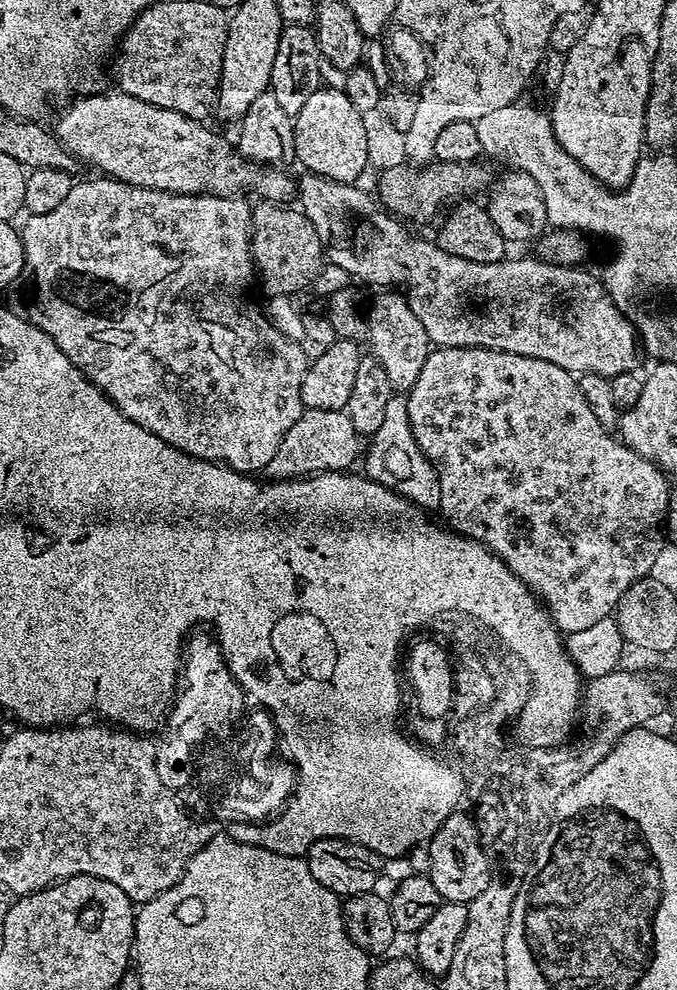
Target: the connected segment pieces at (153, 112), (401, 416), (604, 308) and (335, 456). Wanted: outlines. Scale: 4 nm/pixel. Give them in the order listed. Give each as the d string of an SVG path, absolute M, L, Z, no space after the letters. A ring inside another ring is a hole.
M113 90L113 92L105 91L103 94L84 94L79 98L73 99L68 109L61 114L56 120L56 128L54 127L54 134L59 138L60 143L64 145L64 149L67 152L72 153L76 157L77 161L83 162L84 160L88 164L93 164L96 168L101 168L105 177L113 180L121 180L124 184L130 186L142 186L143 188L149 188L150 190L162 190L163 192L177 192L183 196L240 196L241 194L248 194L244 192L257 192L257 197L263 198L268 202L284 202L287 201L287 196L294 192L294 180L284 173L276 166L261 166L253 164L251 160L247 160L244 156L240 155L239 151L228 140L223 140L216 132L211 132L207 127L207 123L190 118L186 114L178 114L175 110L166 110L165 108L159 108L154 106L150 102L142 102L138 98L134 98L130 94L119 90Z
M393 394L386 405L382 426L370 436L372 445L363 453L363 471L367 479L386 486L421 510L439 509L442 502L442 486L438 486L436 468L422 454L410 430L408 398L404 394Z
M304 174L301 180L298 180L298 196L300 192L299 211L303 212L304 217L310 222L310 226L314 226L314 230L320 239L320 246L324 249L324 255L329 265L333 264L336 268L341 268L348 276L357 276L364 284L377 284L375 287L380 290L388 290L393 286L399 286L404 295L408 298L408 305L414 314L414 318L418 318L418 322L422 322L428 335L429 345L437 348L485 348L491 352L505 352L506 354L516 354L522 358L532 358L541 360L542 362L550 362L556 364L562 370L573 374L591 374L593 376L607 376L609 378L622 374L623 372L631 372L637 366L636 364L636 348L638 352L638 333L622 313L616 309L616 303L608 296L608 292L604 289L604 284L595 275L592 276L580 266L569 266L566 264L547 264L544 260L533 258L531 255L524 256L521 260L511 260L505 258L498 262L490 262L489 264L479 264L473 260L466 258L458 258L454 254L446 254L446 250L442 250L431 239L415 240L410 233L407 232L405 225L399 219L393 218L368 192L363 192L360 186L356 184L343 184L342 182L334 182L327 180L321 176Z
M307 408L290 429L286 430L277 453L267 463L265 477L275 482L303 479L324 472L347 471L347 467L359 457L358 441L360 436L343 409L334 411Z

